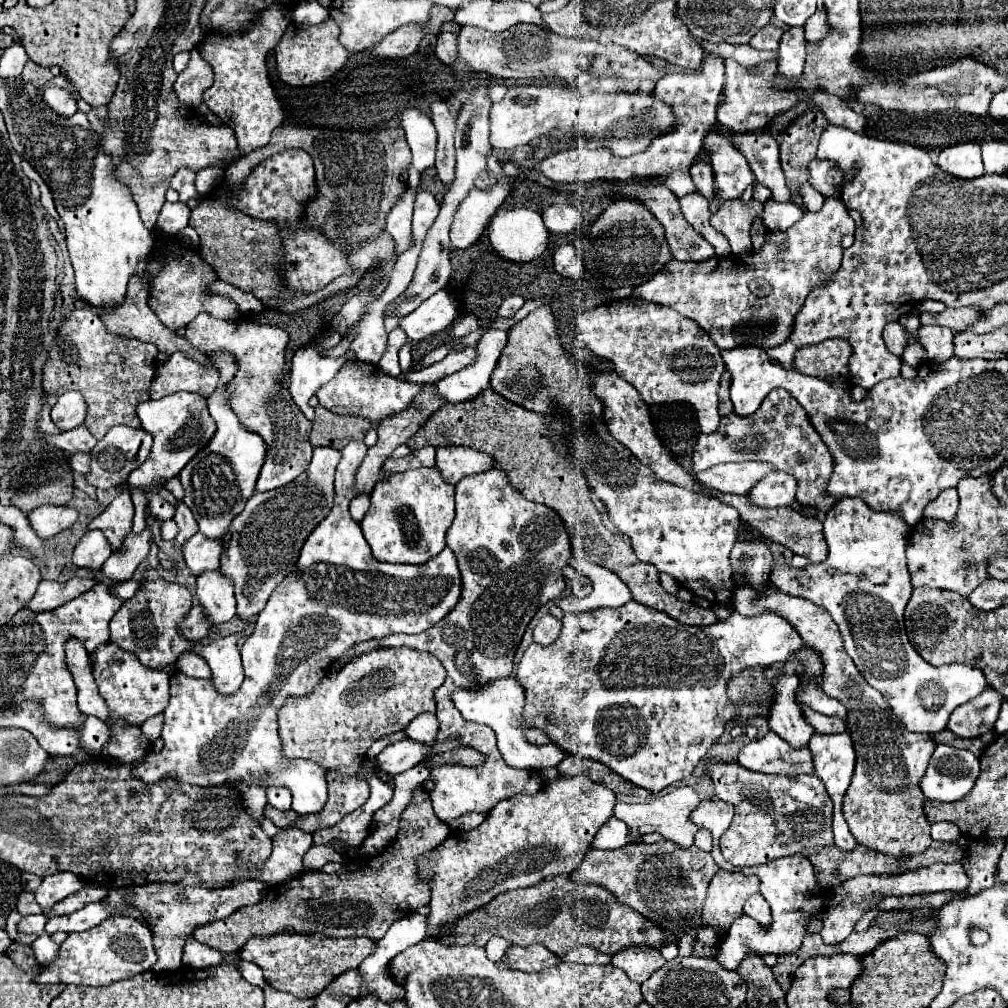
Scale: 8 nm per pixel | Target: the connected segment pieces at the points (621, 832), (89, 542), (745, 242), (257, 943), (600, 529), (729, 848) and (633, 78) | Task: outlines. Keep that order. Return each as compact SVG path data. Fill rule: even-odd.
M612 815L612 819L608 819L608 823L604 823L604 827L600 827L600 831L596 833L592 849L620 849L626 843L628 843L628 827L624 821Z
M92 529L86 531L84 537L76 543L72 563L100 571L104 561L110 557L110 553L112 545L108 543L108 539L104 539L104 533L100 533L100 529Z
M730 199L728 203L720 203L718 211L712 215L712 227L718 229L722 235L728 237L730 245L732 245L732 253L740 255L744 251L752 251L752 241L750 241L750 227L754 223L754 219L760 219L764 213L764 203L750 199L750 201L742 201L742 199Z
M270 935L270 937L256 937L250 939L240 957L256 963L264 971L264 979L268 985L276 987L278 991L288 991L298 999L312 999L318 995L332 977L344 973L346 969L356 969L362 959L366 959L374 951L374 941L366 937L354 939L326 939L322 935Z
M486 389L476 399L466 403L446 403L440 407L432 417L420 427L420 431L408 439L410 449L422 449L426 445L466 445L476 451L490 453L498 469L506 471L508 479L524 497L530 501L544 503L560 513L560 517L566 523L566 529L570 533L572 551L576 559L586 559L590 563L600 563L608 567L612 573L620 575L620 579L630 587L634 599L642 605L648 605L652 609L664 611L672 619L686 623L686 625L712 625L716 623L714 609L704 609L696 603L680 601L676 595L666 593L660 587L658 571L656 567L648 563L640 563L630 547L618 533L604 527L602 517L598 509L592 503L590 487L582 475L582 471L576 469L576 465L568 463L568 459L560 459L558 467L558 451L552 445L552 439L544 435L546 427L542 425L544 419L540 419L540 413L526 411L502 395L496 395L496 391Z
M712 763L708 767L708 773L714 781L714 789L718 799L728 801L734 805L736 815L728 827L728 831L720 837L720 849L722 855L732 865L758 865L766 863L770 859L778 859L784 855L800 853L804 847L816 847L816 845L834 845L832 839L832 801L824 789L824 783L816 779L816 775L764 775L754 773L738 763Z
M514 25L512 29L504 33L490 33L478 27L462 27L458 33L458 57L460 61L470 67L474 73L486 73L492 77L504 77L504 79L564 79L574 81L582 71L590 71L594 77L608 77L608 75L620 75L626 79L628 87L634 89L638 81L642 79L660 79L664 77L662 71L654 69L642 55L636 51L628 51L620 45L602 45L598 41L584 41L584 39L568 39L560 37L552 31L544 31L536 25Z

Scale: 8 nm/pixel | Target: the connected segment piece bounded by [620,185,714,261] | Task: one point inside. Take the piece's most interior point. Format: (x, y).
(684, 243)

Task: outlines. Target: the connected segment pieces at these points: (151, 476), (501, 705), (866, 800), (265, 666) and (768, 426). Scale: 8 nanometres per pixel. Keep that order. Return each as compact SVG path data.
M176 391L158 401L148 399L138 405L136 413L142 421L142 429L154 437L154 447L150 451L150 457L140 467L136 467L136 471L132 471L132 475L128 477L128 483L144 489L150 497L148 511L156 519L166 521L166 519L174 517L176 507L162 499L160 489L164 489L164 485L180 473L184 463L188 463L204 447L204 443L208 443L212 439L216 425L214 425L212 417L208 415L206 399L196 393L188 393L188 391Z
M496 679L478 687L458 687L452 693L454 705L460 709L466 721L484 723L492 727L498 739L498 749L504 761L514 769L548 769L556 767L564 759L564 751L556 745L530 745L524 737L522 729L522 705L524 705L524 689L516 683L516 679Z
M768 583L768 595L764 595L764 599L760 599L760 603L752 603L752 591L748 591L748 587L738 587L734 591L734 609L742 615L752 615L752 617L762 615L764 611L772 611L772 613L784 617L788 623L792 623L794 631L798 631L798 635L804 639L804 643L820 653L820 657L824 661L824 677L822 677L820 687L826 695L836 697L848 709L848 727L850 727L850 737L852 737L854 749L856 749L856 769L854 769L852 783L850 783L850 787L844 795L842 813L844 813L844 819L850 825L850 833L856 837L858 845L880 851L880 853L888 853L896 859L900 859L900 857L908 859L912 855L924 853L932 843L932 837L930 837L932 823L928 823L928 817L924 815L926 797L920 791L920 779L924 777L924 771L928 767L928 759L932 757L932 751L936 749L934 739L928 733L908 731L892 715L884 697L874 687L870 687L866 683L866 679L860 675L860 671L856 669L856 665L852 663L852 659L844 651L836 623L832 621L832 617L822 607L814 605L808 599L784 595L782 591L776 591L776 587L772 587Z
M350 441L344 449L342 449L342 459L336 467L336 485L334 485L334 507L332 507L332 513L326 515L324 521L320 521L314 531L308 535L308 539L304 541L304 547L300 549L300 557L298 557L298 565L296 565L296 571L288 577L284 577L284 581L274 589L274 593L270 595L264 611L258 615L256 619L256 625L254 625L254 631L252 635L244 641L242 645L242 665L244 665L244 683L242 687L238 689L238 693L230 695L230 697L222 697L214 688L211 679L197 679L196 677L188 677L184 675L182 671L176 671L172 677L170 677L170 705L164 709L164 729L162 729L162 741L164 741L164 747L160 753L148 753L148 757L134 769L134 775L140 777L142 781L146 783L152 783L152 781L158 781L160 777L164 775L172 775L174 779L180 779L180 781L186 781L186 783L194 783L194 785L200 785L200 787L208 787L208 785L222 785L222 783L236 783L236 781L244 781L244 783L260 783L262 787L288 787L292 791L292 809L296 813L318 813L324 809L324 803L328 801L328 781L324 779L324 775L316 777L316 773L326 773L324 767L320 767L315 762L296 759L286 760L284 753L282 753L282 741L280 741L280 735L278 735L278 727L276 727L276 713L278 713L278 707L282 705L282 701L288 697L288 695L306 695L310 693L316 683L326 675L326 671L330 669L330 665L348 649L352 647L354 643L360 643L360 641L366 641L366 639L380 639L380 637L386 637L386 635L392 635L392 633L410 633L410 635L416 635L416 633L422 633L426 629L430 629L434 623L438 623L448 611L452 611L460 599L460 571L458 571L458 565L456 565L456 557L454 553L444 547L444 551L440 551L436 557L432 557L430 561L422 563L422 565L392 565L392 563L382 563L382 561L376 561L370 553L370 547L360 531L360 525L350 517L348 513L348 505L350 501L356 497L356 493L352 491L352 485L354 485L354 475L360 467L360 463L364 461L368 453L368 445L364 441Z
M784 389L770 391L760 409L748 417L740 417L736 413L722 417L720 429L710 435L700 435L698 443L694 445L694 471L704 471L720 463L740 461L768 461L778 471L794 475L798 481L796 499L800 503L812 503L812 507L818 511L832 511L832 507L836 507L840 501L828 493L834 459L812 427L806 411Z

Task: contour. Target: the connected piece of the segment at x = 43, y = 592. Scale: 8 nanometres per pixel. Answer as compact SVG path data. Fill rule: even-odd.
M72 577L66 583L42 581L40 587L36 589L36 595L24 605L24 609L32 609L36 613L52 611L52 609L68 603L70 599L78 597L80 593L92 589L96 583L98 581L94 581L94 579L78 579L78 577Z

